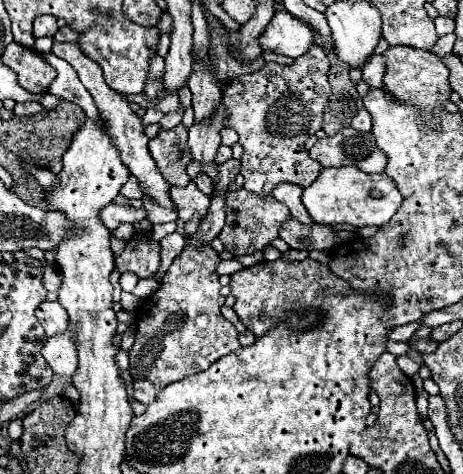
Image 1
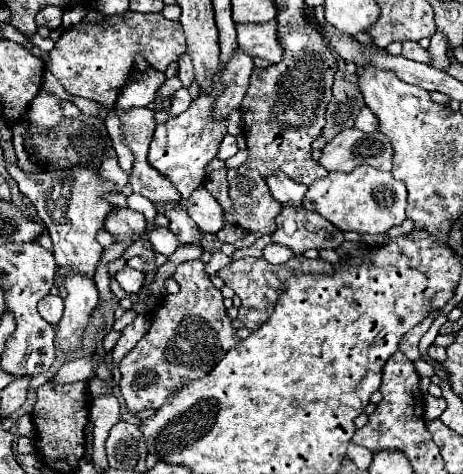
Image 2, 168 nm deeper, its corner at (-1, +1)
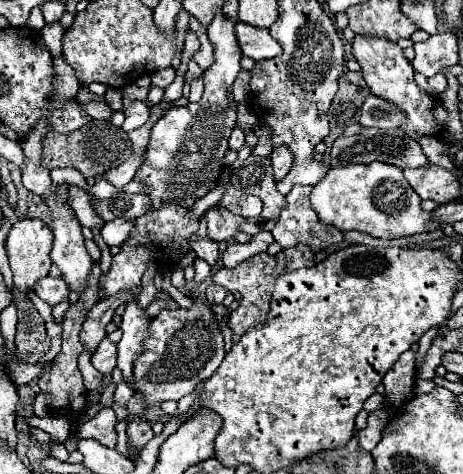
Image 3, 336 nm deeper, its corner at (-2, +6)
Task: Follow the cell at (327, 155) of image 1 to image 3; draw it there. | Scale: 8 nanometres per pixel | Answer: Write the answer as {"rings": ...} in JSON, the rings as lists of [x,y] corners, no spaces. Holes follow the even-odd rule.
{"rings":[[[348,125],[344,133],[334,141],[332,151],[330,151],[332,167],[342,167],[348,163],[372,163],[372,161],[382,161],[396,165],[400,169],[404,167],[424,167],[428,165],[428,157],[422,153],[422,147],[416,139],[408,137],[402,129],[396,131],[386,131],[386,129],[368,129],[362,125]]]}

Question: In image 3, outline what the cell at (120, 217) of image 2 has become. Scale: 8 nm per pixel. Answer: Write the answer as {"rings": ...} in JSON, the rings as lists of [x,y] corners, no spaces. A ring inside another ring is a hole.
{"rings":[[[114,219],[114,221],[108,221],[104,223],[102,227],[102,237],[104,241],[112,247],[112,245],[122,245],[128,237],[130,237],[130,231],[134,229],[134,221],[128,221],[128,219]]]}

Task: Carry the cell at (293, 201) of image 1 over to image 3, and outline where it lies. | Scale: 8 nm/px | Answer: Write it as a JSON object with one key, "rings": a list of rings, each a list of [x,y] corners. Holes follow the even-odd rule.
{"rings":[[[286,145],[274,147],[270,159],[272,159],[272,167],[274,167],[276,181],[280,181],[290,171],[290,165],[294,163],[294,155],[290,153],[290,149],[286,149]]]}

